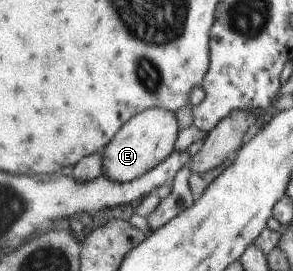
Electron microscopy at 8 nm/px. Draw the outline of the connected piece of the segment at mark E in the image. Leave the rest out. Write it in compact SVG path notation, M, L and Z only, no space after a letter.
M151 107L127 121L117 136L103 151L103 173L120 183L131 182L160 165L177 149L180 127L175 111L165 107Z

